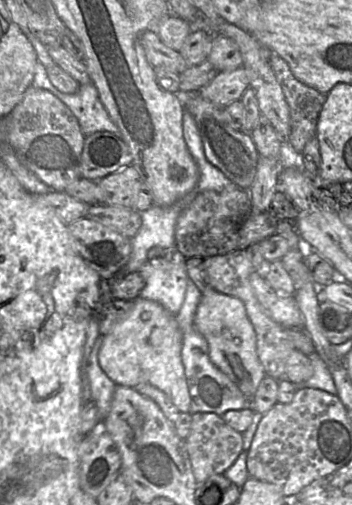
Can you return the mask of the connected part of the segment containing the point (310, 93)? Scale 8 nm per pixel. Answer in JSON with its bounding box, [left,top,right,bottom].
[270,53,326,153]

